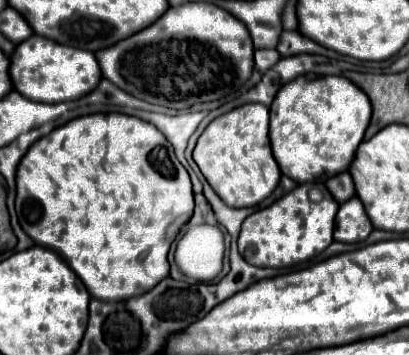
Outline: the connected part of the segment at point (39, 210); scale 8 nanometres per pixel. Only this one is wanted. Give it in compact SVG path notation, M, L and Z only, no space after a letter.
M92 113L84 117L76 117L68 121L66 125L54 129L40 141L36 141L28 153L22 157L18 169L16 169L16 213L18 221L24 229L24 233L34 239L34 243L48 247L56 251L70 267L72 271L84 281L88 293L94 299L100 301L124 301L134 295L140 295L148 289L152 289L156 283L160 283L164 277L168 277L170 265L168 265L168 249L174 237L178 235L178 229L192 217L194 209L194 197L192 197L192 183L188 171L180 165L180 161L174 155L172 145L168 145L168 139L154 127L148 125L146 121L140 121L130 115L120 115L120 113Z

